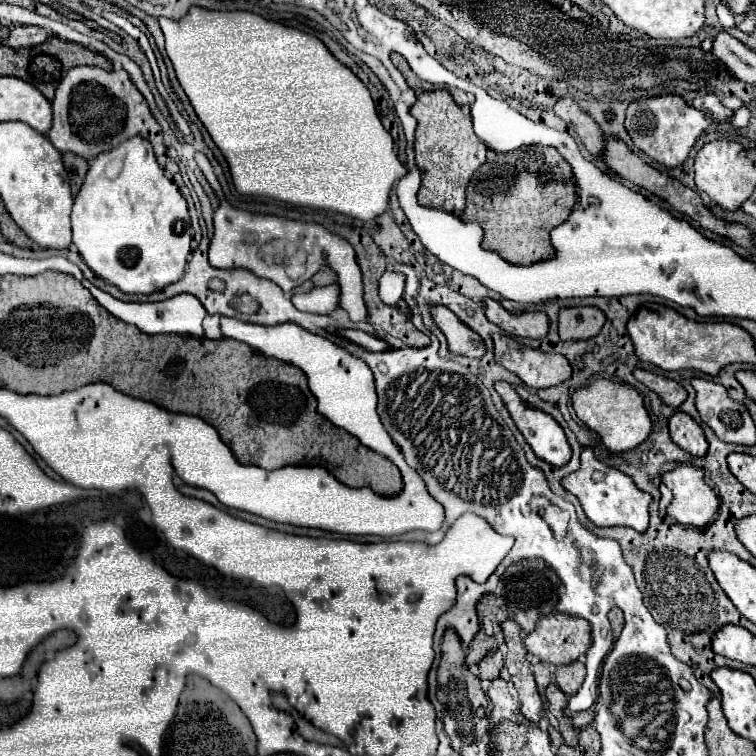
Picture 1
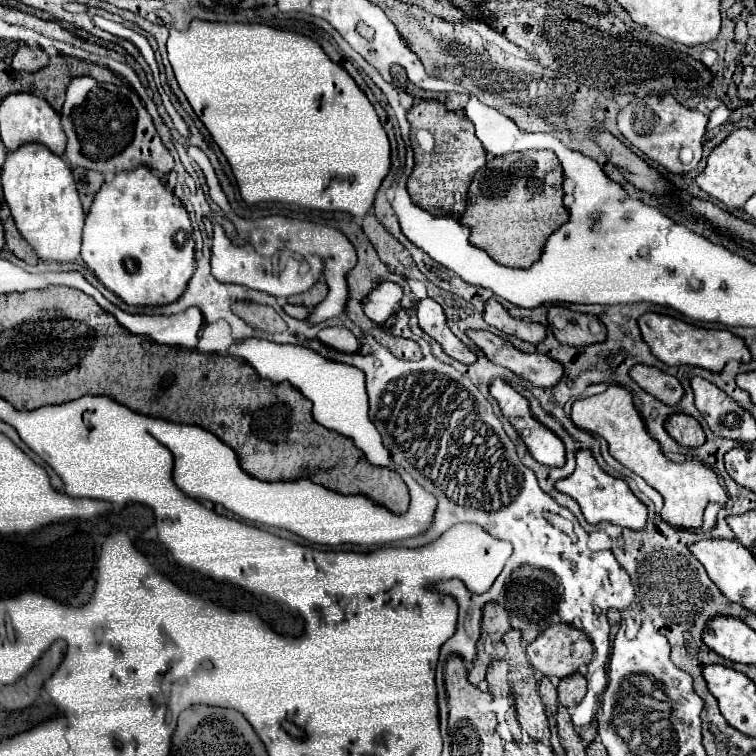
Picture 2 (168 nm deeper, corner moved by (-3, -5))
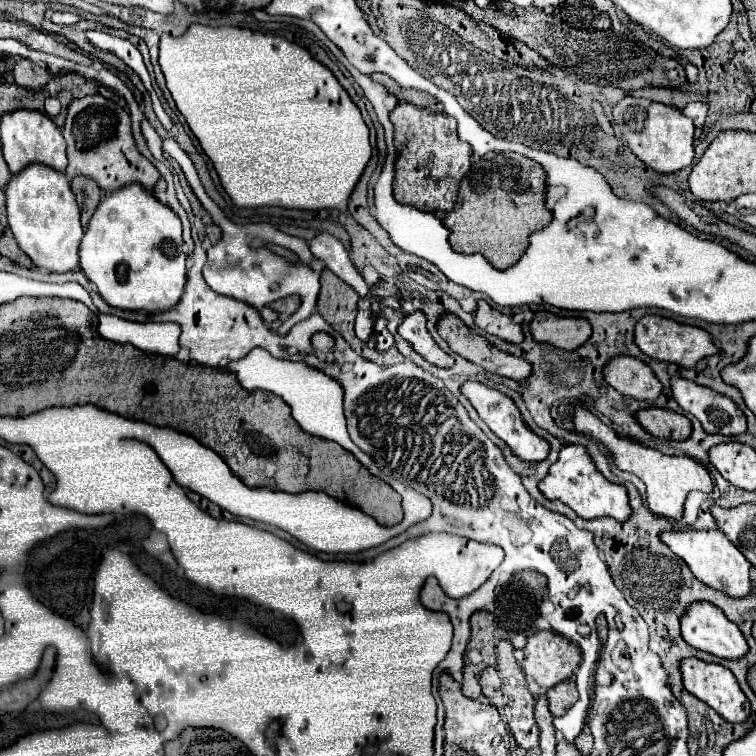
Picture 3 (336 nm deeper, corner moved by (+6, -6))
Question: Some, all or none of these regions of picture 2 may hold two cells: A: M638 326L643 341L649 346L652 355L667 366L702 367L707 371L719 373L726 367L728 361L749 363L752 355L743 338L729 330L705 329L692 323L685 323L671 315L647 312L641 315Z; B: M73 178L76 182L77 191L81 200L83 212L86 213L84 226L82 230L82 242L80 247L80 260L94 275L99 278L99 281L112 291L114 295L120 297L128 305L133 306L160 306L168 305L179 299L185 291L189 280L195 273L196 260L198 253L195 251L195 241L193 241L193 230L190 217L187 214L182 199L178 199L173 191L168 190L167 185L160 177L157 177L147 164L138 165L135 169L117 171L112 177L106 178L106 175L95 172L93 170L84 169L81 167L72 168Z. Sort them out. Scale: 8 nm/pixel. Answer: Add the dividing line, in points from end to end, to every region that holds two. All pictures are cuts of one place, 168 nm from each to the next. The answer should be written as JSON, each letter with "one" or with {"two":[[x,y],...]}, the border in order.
{"A":"one","B":{"two":[[106,178],[94,194],[86,214]]}}

